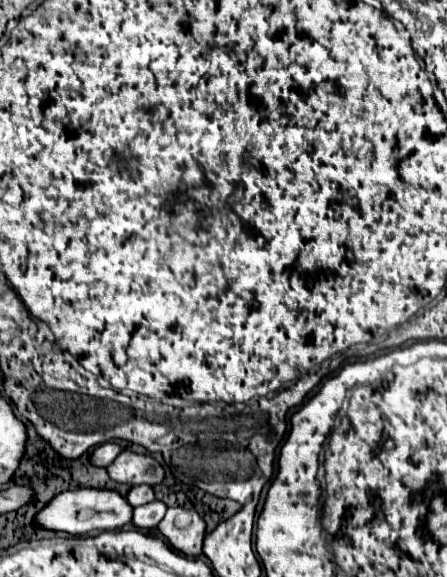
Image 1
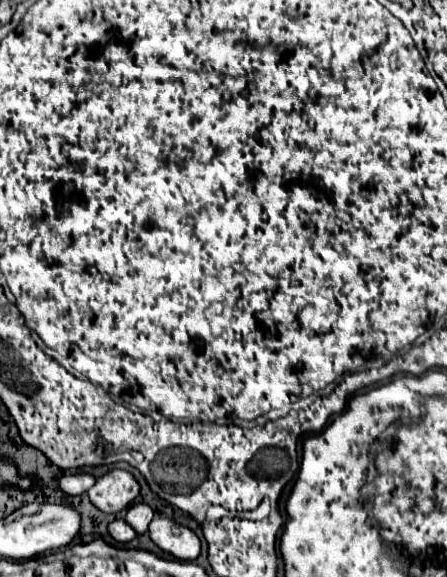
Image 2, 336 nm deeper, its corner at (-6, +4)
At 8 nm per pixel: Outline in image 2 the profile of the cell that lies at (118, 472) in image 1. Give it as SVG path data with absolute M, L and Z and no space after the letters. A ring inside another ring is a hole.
M114 469L94 483L94 487L88 491L88 497L96 509L110 515L130 507L138 493L140 487L136 479L128 471Z

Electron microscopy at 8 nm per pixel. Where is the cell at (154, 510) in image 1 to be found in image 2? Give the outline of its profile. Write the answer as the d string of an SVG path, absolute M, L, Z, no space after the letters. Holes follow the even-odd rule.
M116 519L116 521L112 521L108 525L108 535L114 541L118 541L118 543L128 543L128 541L132 541L136 537L136 533L132 531L132 527L126 521L122 521L122 519Z

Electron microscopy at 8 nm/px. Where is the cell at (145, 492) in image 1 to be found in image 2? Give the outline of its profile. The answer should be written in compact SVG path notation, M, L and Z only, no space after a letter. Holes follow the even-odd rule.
M140 503L140 505L132 505L132 507L128 509L128 513L126 513L126 523L128 523L138 535L142 535L142 533L148 531L148 525L150 525L152 517L154 517L154 511L152 511L148 505Z

